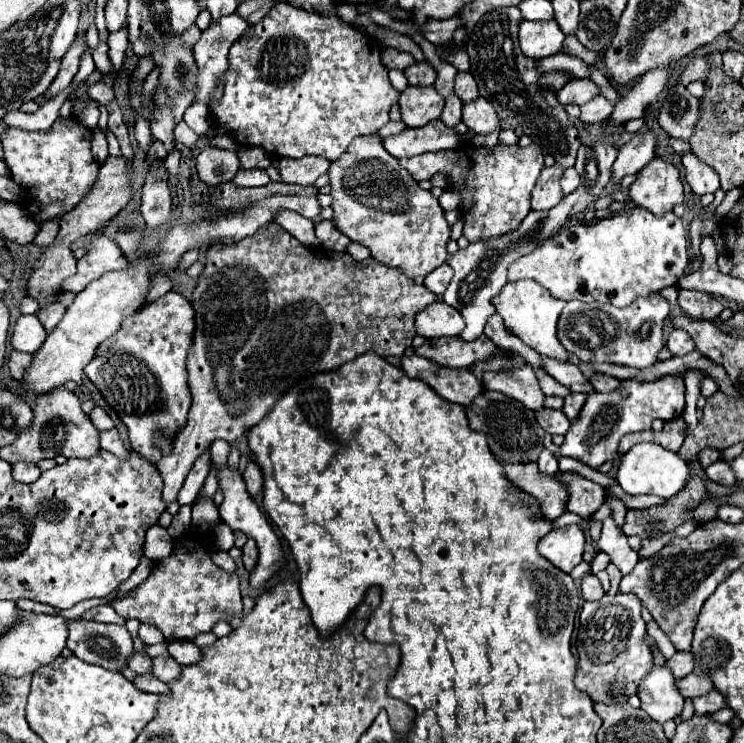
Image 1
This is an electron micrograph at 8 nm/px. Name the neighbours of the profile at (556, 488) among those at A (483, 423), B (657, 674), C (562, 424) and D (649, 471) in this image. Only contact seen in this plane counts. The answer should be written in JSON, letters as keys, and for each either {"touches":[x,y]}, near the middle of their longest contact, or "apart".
{"A":{"touches":[516,461]},"B":"apart","C":"apart","D":"apart"}

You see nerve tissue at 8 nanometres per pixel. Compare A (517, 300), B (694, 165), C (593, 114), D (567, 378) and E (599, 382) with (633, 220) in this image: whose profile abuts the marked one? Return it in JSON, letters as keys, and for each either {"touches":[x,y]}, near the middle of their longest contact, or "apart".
{"A":{"touches":[541,285]},"B":"apart","C":"apart","D":"apart","E":"apart"}

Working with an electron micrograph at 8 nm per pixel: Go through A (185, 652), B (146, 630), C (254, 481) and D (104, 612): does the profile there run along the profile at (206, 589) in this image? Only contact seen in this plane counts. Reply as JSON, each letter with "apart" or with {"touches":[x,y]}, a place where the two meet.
{"A":{"touches":[181,639]},"B":{"touches":[157,627]},"C":"apart","D":{"touches":[117,612]}}

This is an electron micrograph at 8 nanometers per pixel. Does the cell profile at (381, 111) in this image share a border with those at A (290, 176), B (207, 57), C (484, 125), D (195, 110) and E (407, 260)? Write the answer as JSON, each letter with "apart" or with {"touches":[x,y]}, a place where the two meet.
{"A":{"touches":[302,157]},"B":{"touches":[228,67]},"C":"apart","D":{"touches":[211,115]},"E":{"touches":[350,143]}}

